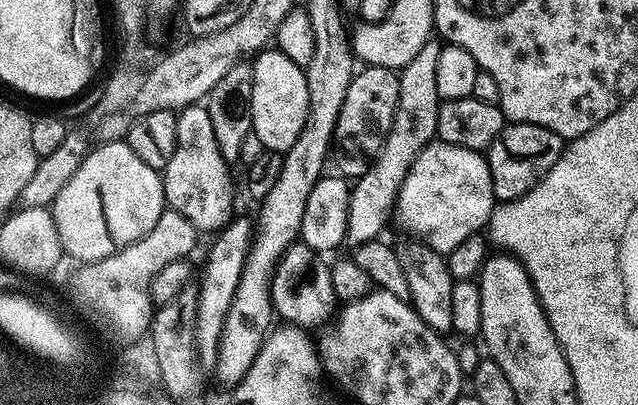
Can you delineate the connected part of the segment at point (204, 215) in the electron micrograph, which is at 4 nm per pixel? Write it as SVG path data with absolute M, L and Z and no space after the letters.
M191 105L178 111L178 141L174 157L164 166L164 201L171 210L182 213L194 224L197 232L204 233L225 222L230 195L230 179L227 164L218 153L218 141L214 141L214 129L210 125L207 106Z

